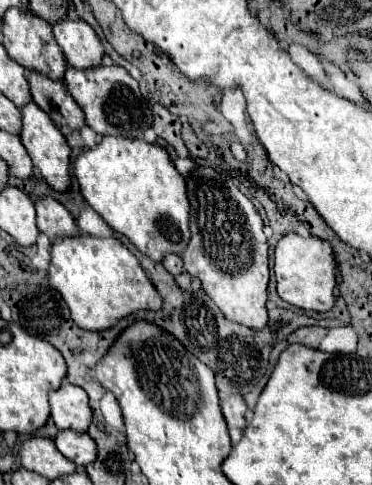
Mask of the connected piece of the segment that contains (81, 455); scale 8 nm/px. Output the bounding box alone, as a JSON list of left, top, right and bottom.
[55,431,97,465]

